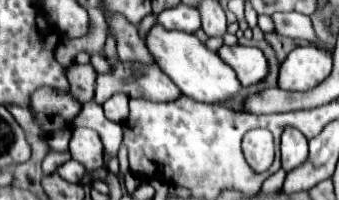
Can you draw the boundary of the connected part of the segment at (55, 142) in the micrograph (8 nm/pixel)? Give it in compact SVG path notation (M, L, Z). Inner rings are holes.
M70 129L58 130L53 132L48 138L48 143L53 151L65 151L68 149L68 145L72 136Z

